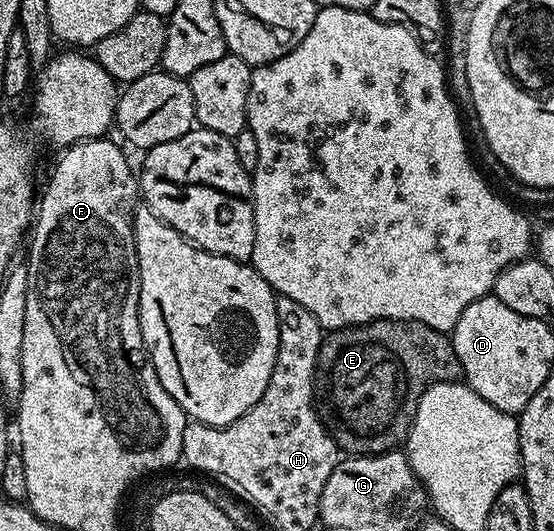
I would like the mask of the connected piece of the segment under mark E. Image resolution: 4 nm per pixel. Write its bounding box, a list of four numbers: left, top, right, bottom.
[314,321,464,455]

